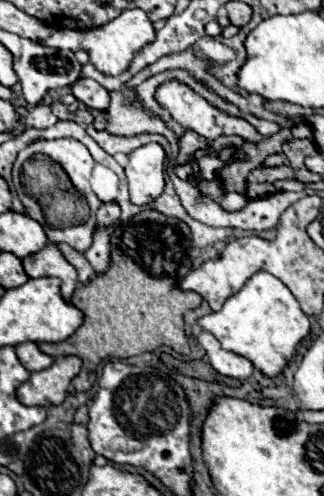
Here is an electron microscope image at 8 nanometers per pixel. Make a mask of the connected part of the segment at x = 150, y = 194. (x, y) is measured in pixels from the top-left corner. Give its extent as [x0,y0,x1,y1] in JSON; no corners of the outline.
[126,142,166,204]

